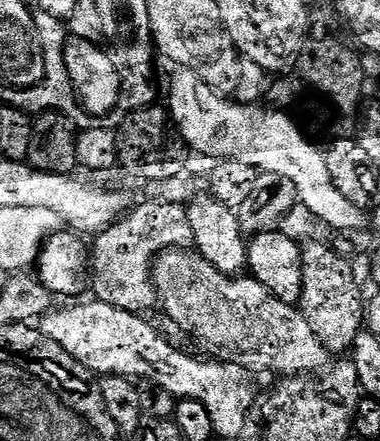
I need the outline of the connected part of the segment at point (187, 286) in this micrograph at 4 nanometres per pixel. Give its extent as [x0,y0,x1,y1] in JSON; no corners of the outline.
[153,251,330,378]

